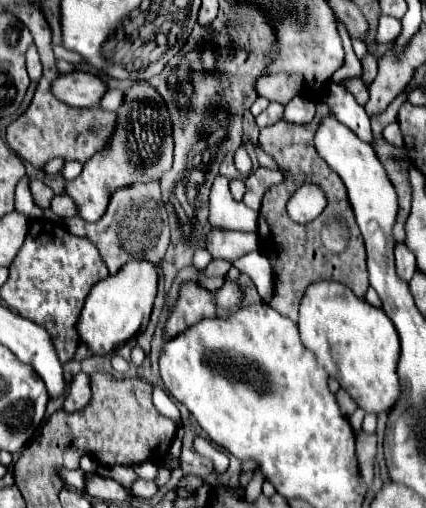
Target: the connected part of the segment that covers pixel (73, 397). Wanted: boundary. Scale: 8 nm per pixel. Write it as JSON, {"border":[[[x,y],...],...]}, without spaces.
{"border":[[[80,372],[78,376],[74,376],[72,384],[70,384],[70,392],[64,400],[64,410],[66,412],[78,412],[82,408],[88,406],[92,394],[90,394],[90,376]]]}

